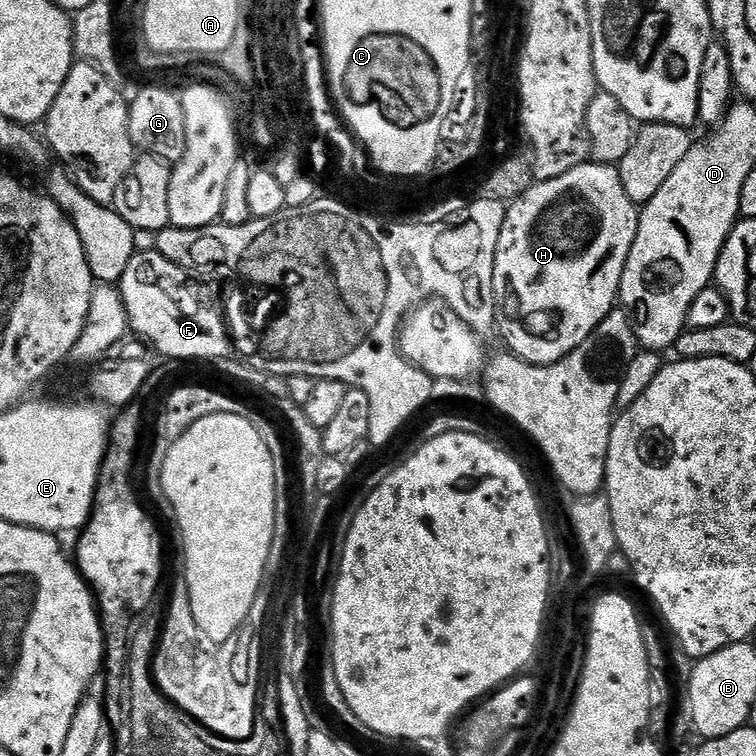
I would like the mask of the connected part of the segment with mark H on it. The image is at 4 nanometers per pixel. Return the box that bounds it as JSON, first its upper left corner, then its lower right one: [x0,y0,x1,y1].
[493,162,640,364]

